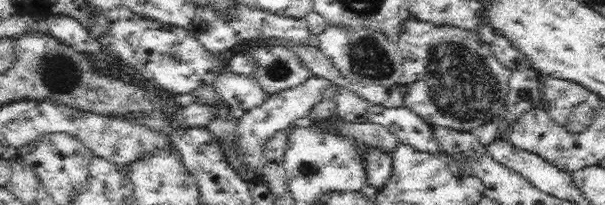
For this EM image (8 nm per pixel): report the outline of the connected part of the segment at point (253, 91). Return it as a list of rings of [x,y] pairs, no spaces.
[[[222,72],[213,87],[220,100],[242,112],[259,106],[269,96],[252,76],[232,72]]]

